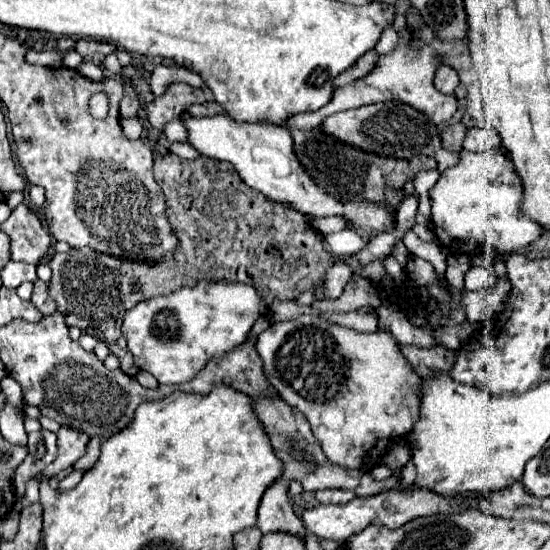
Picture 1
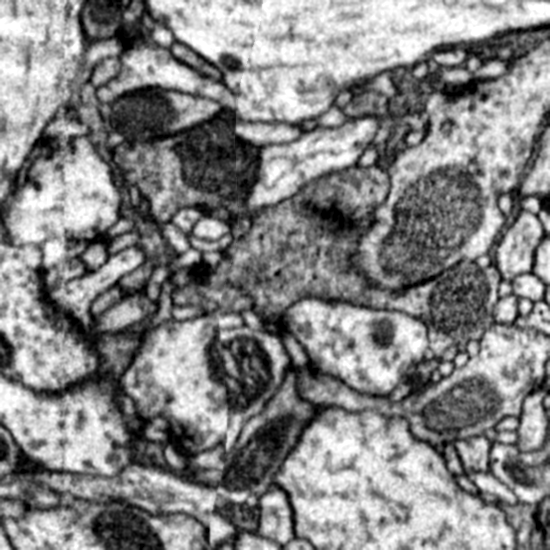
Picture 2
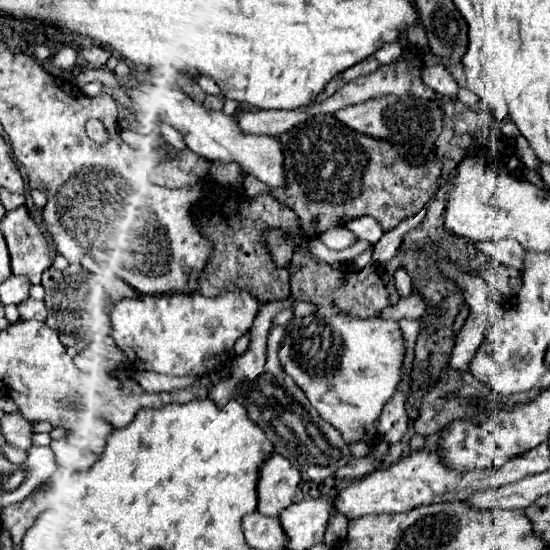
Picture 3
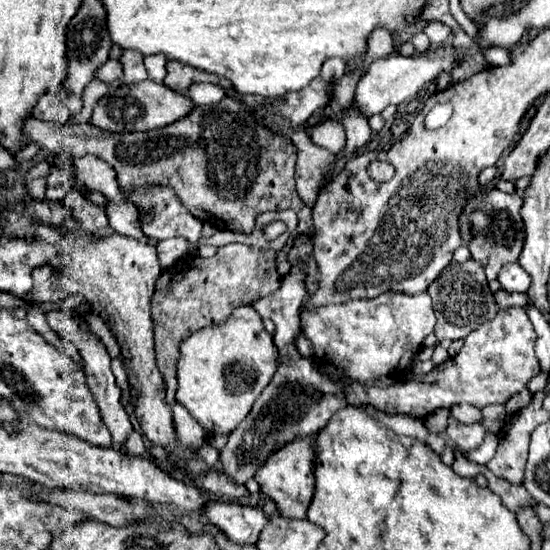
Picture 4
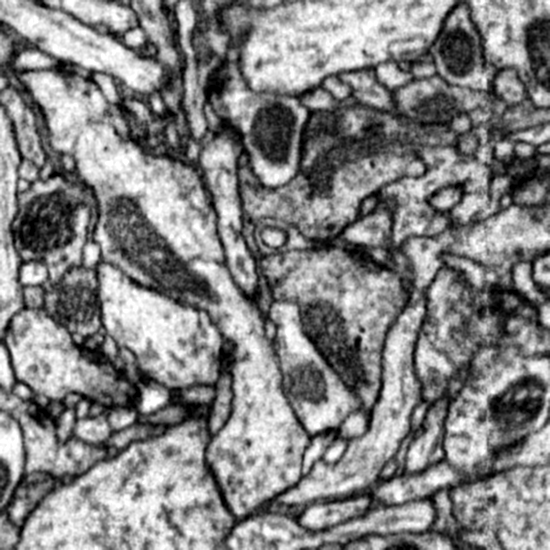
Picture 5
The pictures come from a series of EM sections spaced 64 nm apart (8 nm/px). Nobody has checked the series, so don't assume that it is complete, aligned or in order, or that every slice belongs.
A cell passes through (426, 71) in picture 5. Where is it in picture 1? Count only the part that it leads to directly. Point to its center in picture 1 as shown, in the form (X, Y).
(446, 79)

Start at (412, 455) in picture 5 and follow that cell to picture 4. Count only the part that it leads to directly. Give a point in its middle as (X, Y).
(100, 381)

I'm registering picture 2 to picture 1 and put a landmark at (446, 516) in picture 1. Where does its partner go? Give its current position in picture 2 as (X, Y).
(104, 504)

